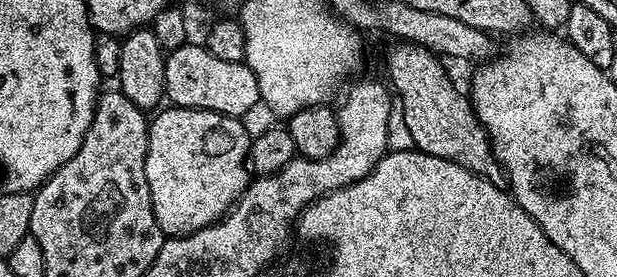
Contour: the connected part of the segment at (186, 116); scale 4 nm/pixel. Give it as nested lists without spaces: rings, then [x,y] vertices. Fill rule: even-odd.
[[[173,104],[167,107],[167,110],[159,109],[153,115],[155,118],[149,119],[150,135],[144,172],[156,224],[160,224],[163,235],[183,238],[186,234],[219,222],[238,203],[238,197],[250,185],[252,174],[248,169],[248,159],[252,134],[246,131],[242,123],[245,121],[238,116],[217,114],[211,110],[193,110]]]

